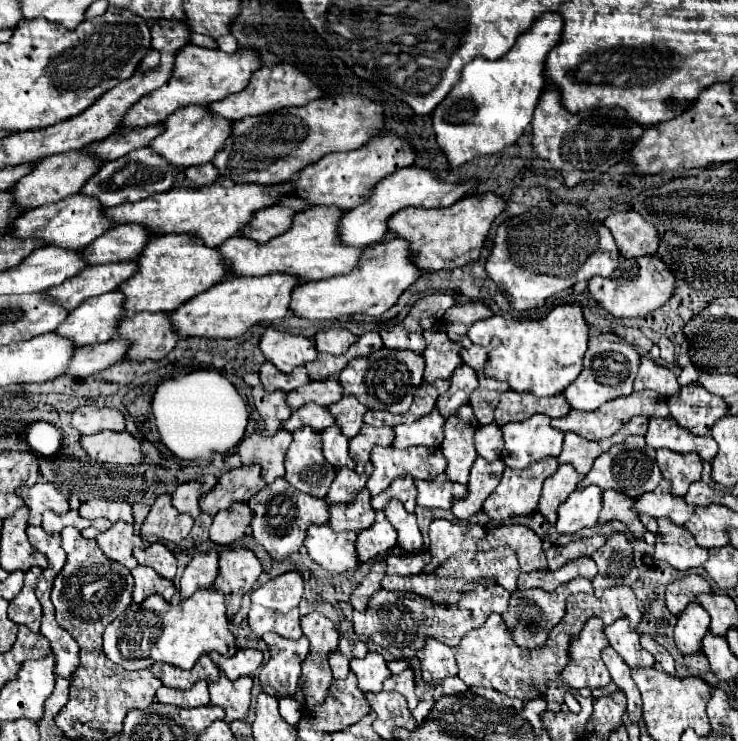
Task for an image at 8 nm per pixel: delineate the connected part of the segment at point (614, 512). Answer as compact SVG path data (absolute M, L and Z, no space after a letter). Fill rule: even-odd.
M604 491L602 497L604 497L604 507L600 511L600 519L598 519L600 523L616 519L616 521L626 523L626 527L630 529L634 537L644 537L646 527L642 525L638 513L632 509L632 505L636 503L632 497L620 491Z

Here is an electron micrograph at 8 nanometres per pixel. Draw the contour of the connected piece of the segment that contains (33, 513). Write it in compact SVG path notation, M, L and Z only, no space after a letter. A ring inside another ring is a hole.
M36 483L30 489L16 491L16 495L22 497L22 501L30 509L30 525L40 525L42 513L48 509L52 509L54 513L66 513L70 509L68 499L52 483Z

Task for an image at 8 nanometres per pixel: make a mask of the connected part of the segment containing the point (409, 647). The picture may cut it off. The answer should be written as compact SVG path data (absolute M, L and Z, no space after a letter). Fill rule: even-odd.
M480 579L476 583L476 589L464 591L460 601L450 605L434 603L428 597L420 597L416 593L404 593L404 591L386 591L380 589L372 595L372 601L368 601L368 609L364 613L354 611L354 631L360 637L372 639L376 645L386 649L396 659L410 659L416 657L416 653L424 647L426 637L434 637L450 647L456 647L460 639L472 631L484 625L488 615L494 611L508 611L510 591L496 585L492 579Z

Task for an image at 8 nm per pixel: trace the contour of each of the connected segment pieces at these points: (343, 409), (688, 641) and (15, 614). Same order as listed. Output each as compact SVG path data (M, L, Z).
M342 397L338 403L330 405L328 411L336 419L336 423L342 427L342 433L348 439L352 439L360 433L360 427L364 423L362 417L368 409L360 401L356 401L356 397Z
M692 601L692 605L688 605L688 609L684 609L684 613L680 613L678 623L674 627L676 647L684 655L692 655L692 653L700 651L702 637L710 631L708 623L710 623L708 613L696 601Z
M32 567L26 571L24 587L18 593L18 597L10 601L10 607L8 607L8 617L18 625L26 625L34 633L40 631L40 617L42 617L40 601L34 595L36 579L40 573L42 573L40 567Z

